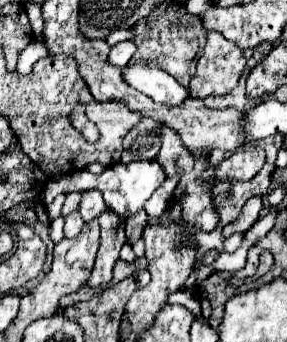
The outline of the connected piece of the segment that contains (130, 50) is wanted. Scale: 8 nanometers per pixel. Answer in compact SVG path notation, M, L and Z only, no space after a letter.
M132 40L120 42L120 44L116 44L116 46L112 48L112 52L110 52L110 56L108 56L108 62L110 62L112 66L124 68L124 66L130 62L130 58L134 56L134 52L136 52L136 44L134 44Z

